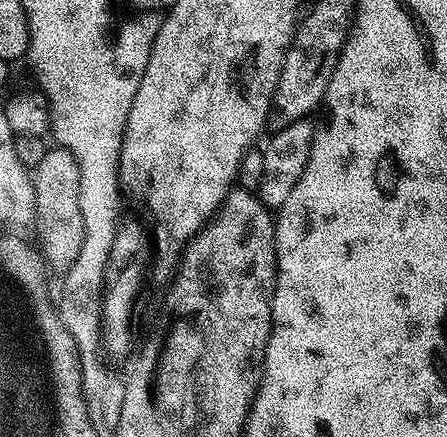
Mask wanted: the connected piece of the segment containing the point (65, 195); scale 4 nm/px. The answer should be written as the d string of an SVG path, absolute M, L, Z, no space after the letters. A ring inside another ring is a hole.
M54 145L44 153L44 161L33 168L34 181L34 218L38 227L38 239L42 242L40 254L46 261L51 272L65 273L80 257L80 245L84 245L84 217L80 217L80 169L76 165L76 157L68 153L63 147Z

